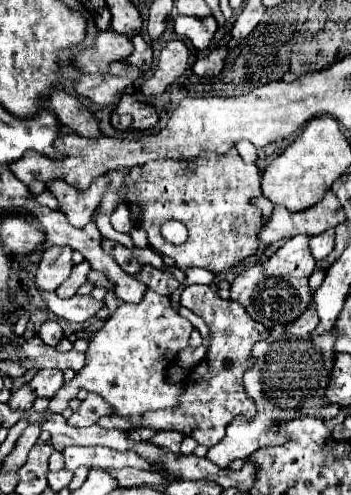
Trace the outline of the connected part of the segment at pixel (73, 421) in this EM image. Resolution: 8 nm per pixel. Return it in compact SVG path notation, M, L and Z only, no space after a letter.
M89 393L87 399L81 401L81 407L67 421L73 427L89 427L103 415L111 415L109 405L105 405L105 401L101 401L101 395Z

